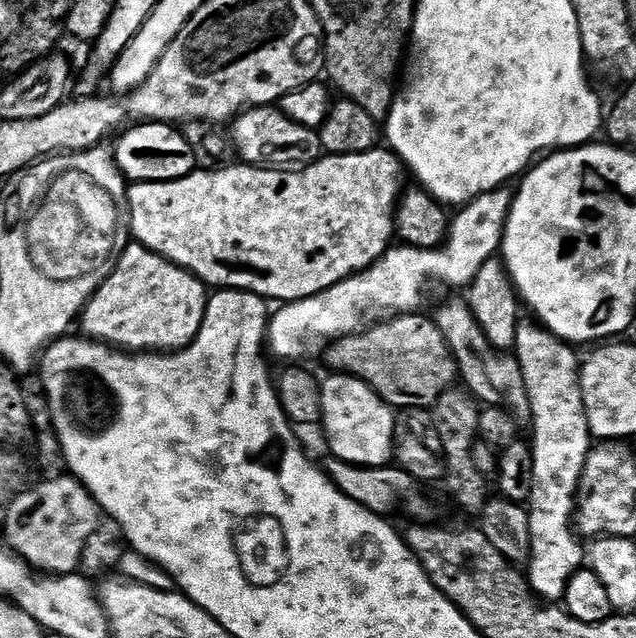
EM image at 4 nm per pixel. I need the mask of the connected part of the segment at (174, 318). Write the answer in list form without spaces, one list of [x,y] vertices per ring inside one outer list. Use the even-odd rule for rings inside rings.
[[[131,243],[120,255],[112,275],[99,289],[80,314],[81,332],[89,340],[101,341],[123,351],[177,351],[187,349],[196,339],[204,323],[208,286],[195,273],[153,253],[148,247]]]

